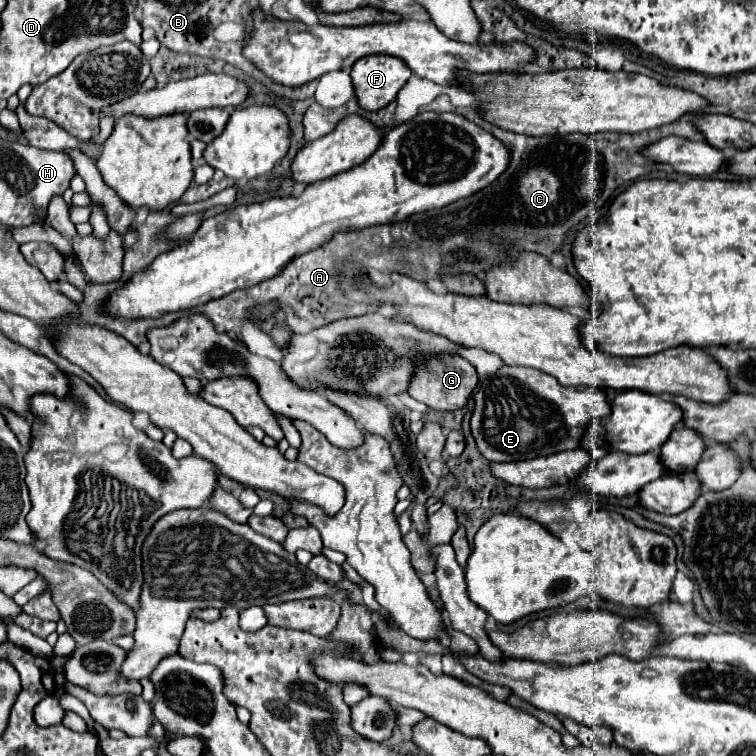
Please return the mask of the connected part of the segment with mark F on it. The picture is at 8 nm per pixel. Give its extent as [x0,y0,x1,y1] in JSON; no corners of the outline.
[352,56,412,110]

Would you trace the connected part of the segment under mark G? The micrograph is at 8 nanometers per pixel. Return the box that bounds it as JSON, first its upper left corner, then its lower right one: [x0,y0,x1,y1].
[408,356,478,412]

